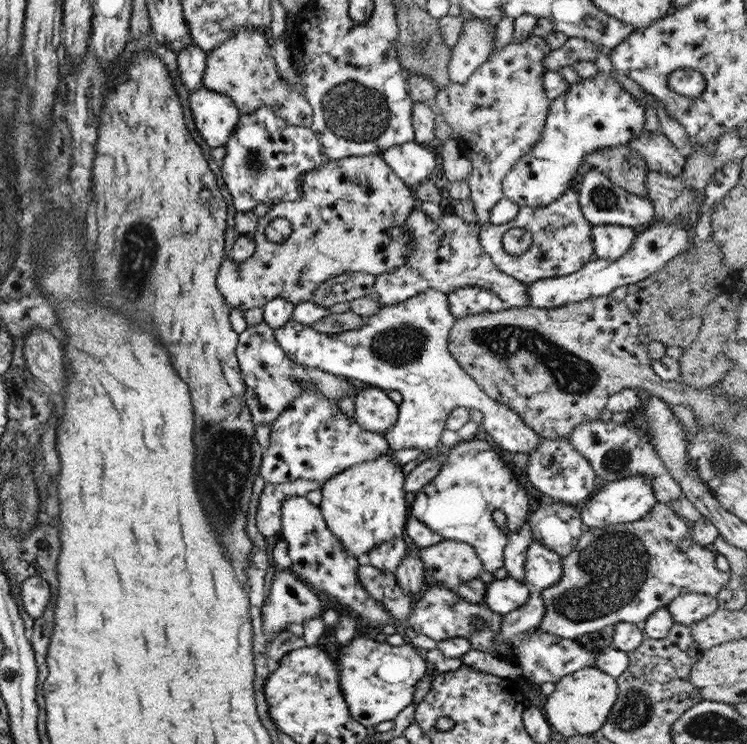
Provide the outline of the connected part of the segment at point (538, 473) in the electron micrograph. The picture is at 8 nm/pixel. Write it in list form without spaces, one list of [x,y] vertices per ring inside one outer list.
[[[539,437],[536,448],[526,454],[527,468],[526,476],[533,488],[541,492],[547,498],[552,498],[555,502],[562,501],[567,505],[578,507],[584,504],[596,491],[594,483],[594,472],[589,466],[587,459],[576,452],[568,437],[557,439],[545,439]]]

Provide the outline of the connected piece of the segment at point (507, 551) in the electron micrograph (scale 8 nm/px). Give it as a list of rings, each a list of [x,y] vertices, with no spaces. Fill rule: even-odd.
[[[525,520],[517,532],[510,532],[507,535],[507,543],[503,547],[503,568],[507,571],[507,576],[521,583],[525,583],[523,574],[525,552],[533,540],[533,533]]]

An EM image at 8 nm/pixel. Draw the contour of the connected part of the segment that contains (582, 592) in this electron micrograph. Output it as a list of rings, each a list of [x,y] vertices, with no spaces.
[[[656,502],[639,520],[630,523],[619,523],[603,525],[599,528],[597,527],[585,527],[579,539],[576,540],[575,546],[571,549],[571,552],[561,558],[562,575],[555,584],[551,584],[549,588],[543,588],[539,591],[541,593],[541,599],[543,599],[543,620],[539,622],[537,629],[541,629],[541,632],[547,631],[553,636],[559,636],[563,639],[575,639],[577,636],[587,634],[588,632],[597,632],[601,630],[605,625],[614,625],[617,622],[629,622],[634,625],[641,625],[644,620],[651,614],[655,612],[657,608],[666,607],[673,598],[681,596],[683,594],[704,594],[705,596],[715,596],[729,580],[730,571],[723,572],[720,571],[715,566],[715,553],[712,551],[711,547],[701,548],[697,544],[693,544],[690,536],[691,527],[683,520],[680,516],[671,509],[671,505],[667,503]]]

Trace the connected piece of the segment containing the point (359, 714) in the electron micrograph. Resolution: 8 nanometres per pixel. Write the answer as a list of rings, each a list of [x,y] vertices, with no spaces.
[[[358,632],[357,635],[344,649],[338,648],[339,656],[335,662],[339,688],[353,720],[364,727],[374,727],[379,722],[393,721],[401,710],[409,706],[416,684],[431,670],[424,662],[422,652],[407,642],[396,648],[386,642],[379,643],[365,633],[361,635]]]

